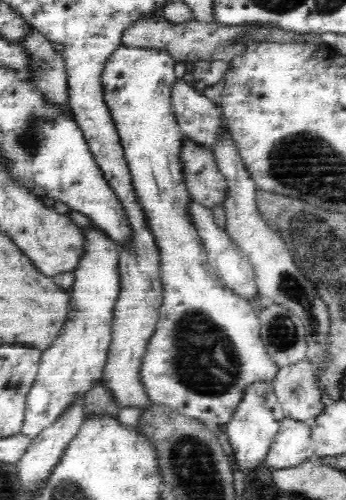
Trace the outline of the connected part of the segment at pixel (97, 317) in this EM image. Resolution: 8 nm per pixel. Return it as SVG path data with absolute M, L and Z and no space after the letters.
M85 229L87 252L75 273L75 284L69 290L73 300L72 317L61 336L41 353L36 379L26 396L24 421L20 433L33 441L38 434L59 420L59 416L73 404L84 400L93 386L100 384L111 340L110 326L113 308L119 295L119 255L102 230Z

